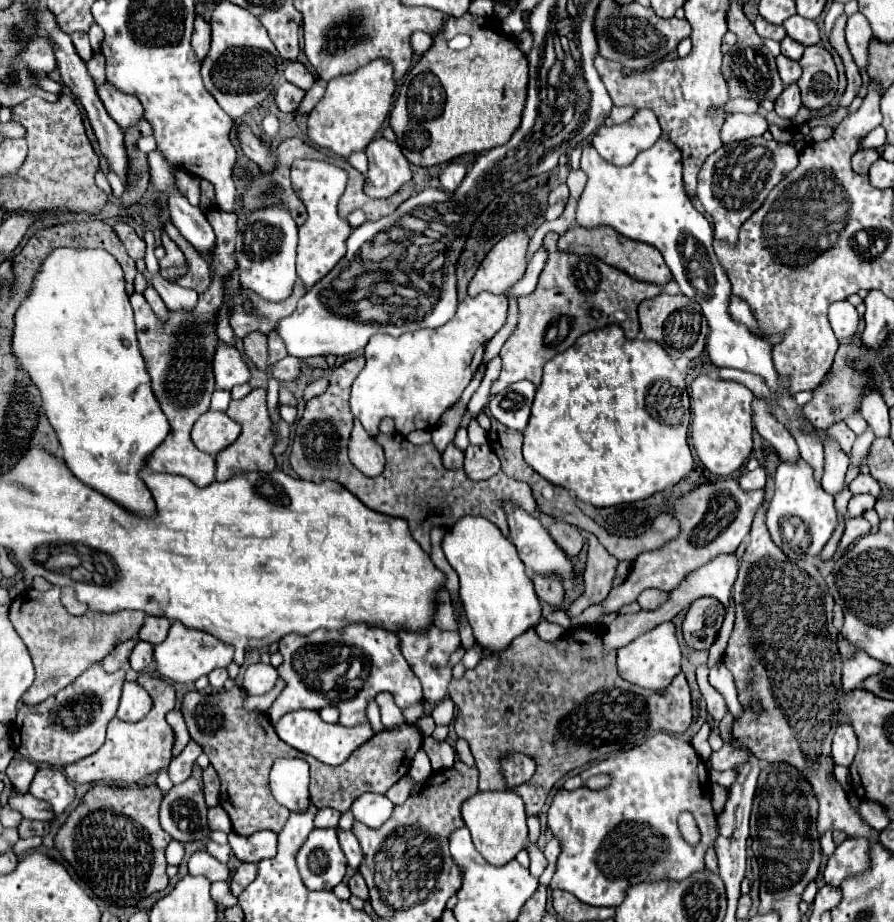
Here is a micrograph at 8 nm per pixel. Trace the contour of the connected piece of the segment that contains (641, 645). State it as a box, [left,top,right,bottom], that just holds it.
[617,620,681,690]

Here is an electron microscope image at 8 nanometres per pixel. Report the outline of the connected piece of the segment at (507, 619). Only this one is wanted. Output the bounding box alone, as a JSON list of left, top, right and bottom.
[443,516,541,654]

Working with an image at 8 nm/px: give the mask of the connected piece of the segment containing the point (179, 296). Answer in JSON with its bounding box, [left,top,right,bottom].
[151,276,199,312]

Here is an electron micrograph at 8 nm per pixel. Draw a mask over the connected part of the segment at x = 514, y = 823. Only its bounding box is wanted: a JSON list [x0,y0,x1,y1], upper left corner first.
[463,792,527,866]

